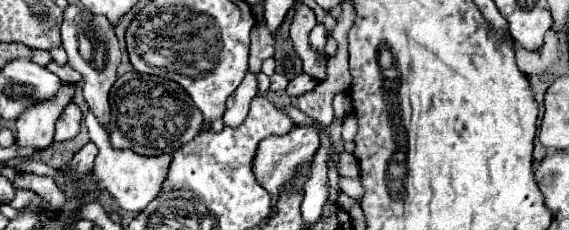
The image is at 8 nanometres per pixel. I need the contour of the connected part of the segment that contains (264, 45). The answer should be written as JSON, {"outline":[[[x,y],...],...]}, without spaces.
{"outline":[[[257,22],[251,30],[251,56],[249,56],[249,72],[259,74],[261,62],[273,56],[273,36],[265,22]]]}

